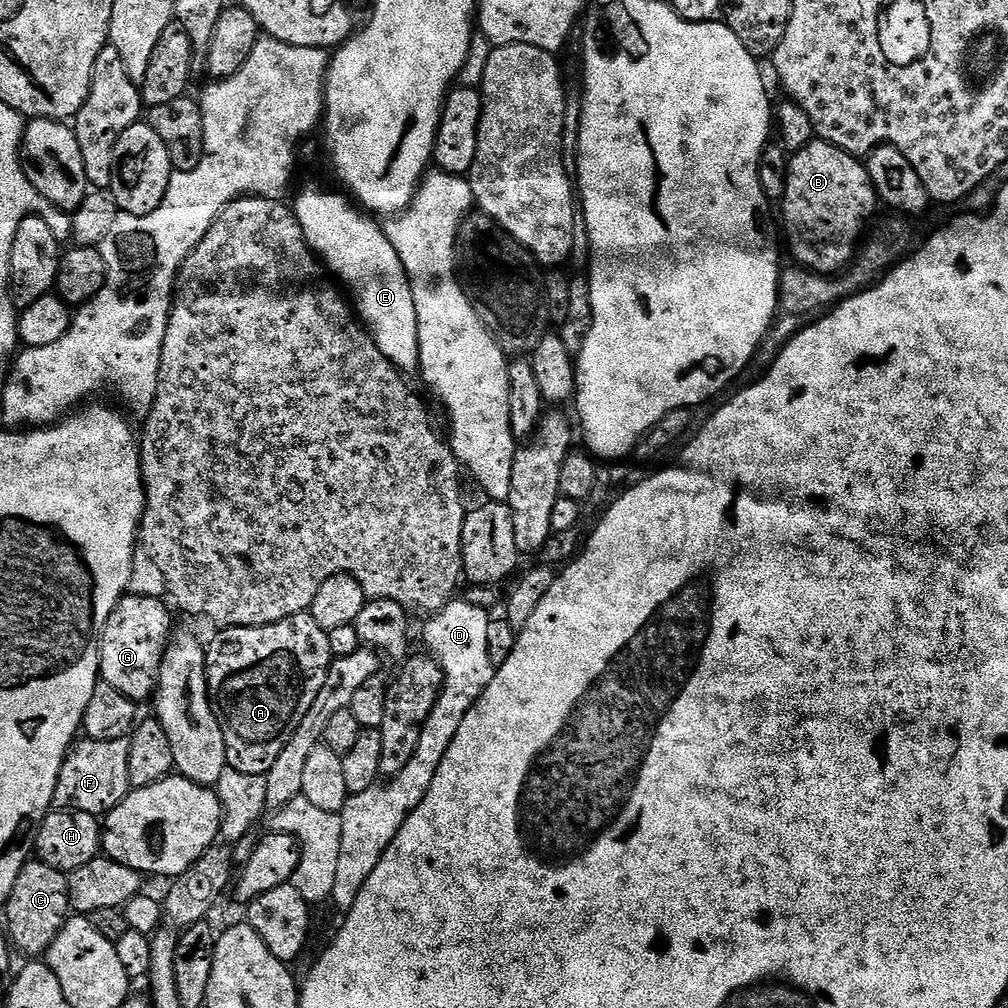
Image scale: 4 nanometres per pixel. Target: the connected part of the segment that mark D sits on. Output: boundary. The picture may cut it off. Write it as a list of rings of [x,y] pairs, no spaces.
[[[452,599],[441,612],[427,617],[424,644],[429,649],[425,649],[439,662],[444,675],[444,686],[426,722],[420,728],[414,758],[406,762],[406,770],[387,782],[362,790],[362,794],[349,795],[346,806],[339,812],[342,822],[342,854],[338,854],[338,874],[334,878],[331,903],[337,904],[341,913],[347,914],[354,906],[362,886],[366,886],[366,878],[374,874],[374,866],[378,866],[382,854],[390,846],[390,842],[394,842],[409,814],[420,805],[422,798],[426,798],[430,782],[434,782],[434,774],[438,774],[438,766],[442,766],[442,758],[446,758],[446,750],[450,750],[450,742],[454,742],[454,734],[458,734],[458,726],[462,726],[462,718],[470,714],[496,673],[496,668],[490,662],[490,654],[486,654],[490,613],[468,600],[460,599]]]

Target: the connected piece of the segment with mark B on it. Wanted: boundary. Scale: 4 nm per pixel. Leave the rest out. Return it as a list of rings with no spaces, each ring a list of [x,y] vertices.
[[[814,138],[802,150],[791,153],[782,207],[788,244],[792,247],[793,258],[796,259],[793,261],[807,268],[809,272],[836,274],[853,259],[858,248],[856,239],[859,238],[864,223],[871,218],[872,211],[878,208],[878,197],[867,167],[857,157],[830,142]]]

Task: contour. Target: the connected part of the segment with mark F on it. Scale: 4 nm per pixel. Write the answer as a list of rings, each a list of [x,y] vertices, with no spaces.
[[[128,736],[113,740],[89,740],[80,738],[68,749],[68,757],[62,762],[62,770],[58,774],[58,786],[54,790],[53,805],[57,809],[69,812],[85,812],[100,818],[118,807],[128,797],[132,788],[130,782],[130,739]]]

